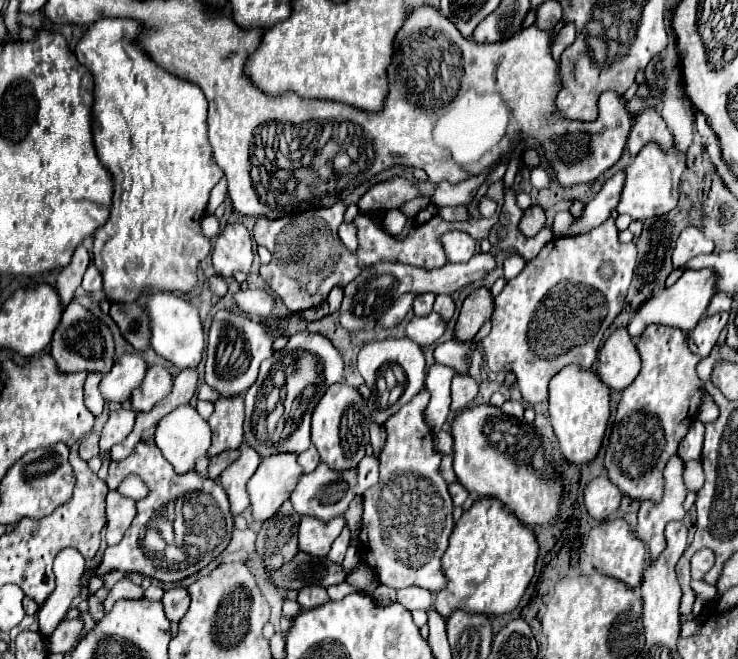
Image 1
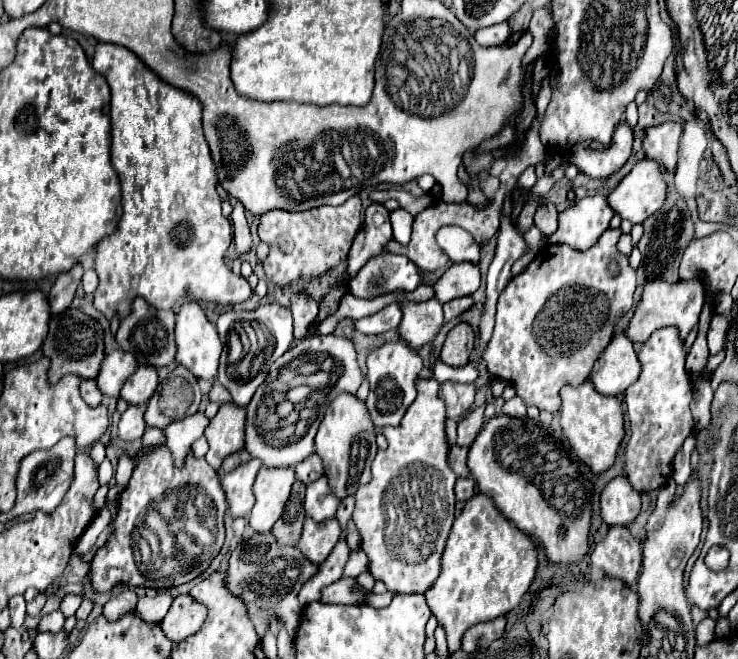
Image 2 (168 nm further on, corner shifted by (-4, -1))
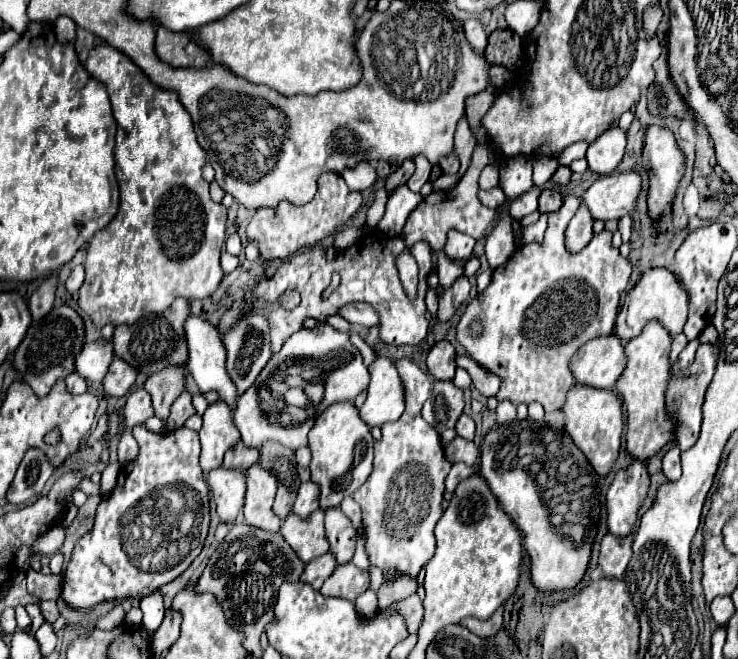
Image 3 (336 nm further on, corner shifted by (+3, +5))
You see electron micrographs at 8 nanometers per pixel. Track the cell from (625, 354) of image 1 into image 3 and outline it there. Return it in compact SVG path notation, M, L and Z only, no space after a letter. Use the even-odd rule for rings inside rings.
M616 335L592 339L578 349L570 361L576 383L596 389L614 389L626 367L624 345Z

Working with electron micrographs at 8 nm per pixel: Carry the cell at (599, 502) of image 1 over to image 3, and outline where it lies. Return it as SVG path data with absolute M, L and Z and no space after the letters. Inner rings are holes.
M634 461L628 469L620 469L606 493L608 511L608 531L620 537L632 533L636 523L636 513L642 507L648 493L648 471L646 465Z

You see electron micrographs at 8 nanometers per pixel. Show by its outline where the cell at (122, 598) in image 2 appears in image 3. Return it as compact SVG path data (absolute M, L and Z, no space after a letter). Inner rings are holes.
M116 603L110 613L106 613L104 617L98 619L96 627L98 627L98 629L106 629L106 631L108 631L108 629L114 629L114 627L118 627L120 623L124 623L124 615L126 615L126 613L124 613L122 605Z

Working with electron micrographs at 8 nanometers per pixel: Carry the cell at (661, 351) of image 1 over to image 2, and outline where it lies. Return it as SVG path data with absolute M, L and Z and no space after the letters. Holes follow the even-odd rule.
M675 327L657 329L641 347L641 375L625 391L631 439L625 447L625 471L637 491L653 491L665 485L677 449L693 433L695 421L689 411L693 381L685 369L685 347Z

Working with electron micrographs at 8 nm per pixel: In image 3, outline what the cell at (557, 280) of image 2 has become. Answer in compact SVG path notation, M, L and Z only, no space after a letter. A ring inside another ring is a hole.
M564 193L564 203L560 211L550 213L546 239L542 245L524 245L520 247L506 265L498 267L492 275L492 283L484 293L478 293L476 299L470 301L466 313L458 321L458 343L472 353L472 357L490 373L496 373L504 383L496 393L498 401L508 399L514 405L538 401L546 411L562 409L566 393L570 385L574 385L574 377L570 373L572 355L590 339L610 335L614 331L614 321L618 313L620 293L626 289L628 279L632 275L632 265L624 259L618 249L612 247L612 233L602 231L594 235L592 243L588 243L580 253L568 253L564 243L564 231L575 215L580 200L574 193ZM472 321L480 321L482 333L478 337L472 335Z

